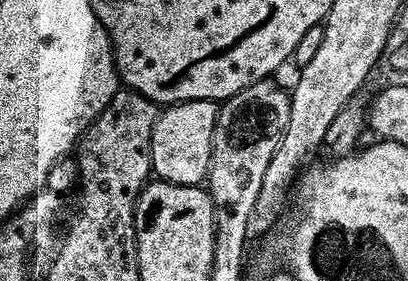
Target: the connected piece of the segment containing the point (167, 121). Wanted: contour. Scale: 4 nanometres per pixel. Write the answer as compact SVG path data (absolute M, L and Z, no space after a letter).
M212 99L187 101L166 106L158 114L151 133L152 174L163 183L196 187L206 182L211 161L218 104Z

